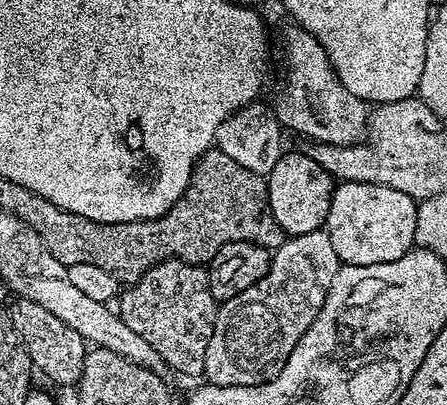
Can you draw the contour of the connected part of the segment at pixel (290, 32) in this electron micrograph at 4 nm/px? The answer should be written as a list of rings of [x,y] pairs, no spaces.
[[[292,22],[286,24],[287,26],[282,30],[281,36],[285,39],[285,80],[289,84],[282,86],[282,96],[278,98],[277,104],[275,103],[277,120],[281,123],[282,129],[289,131],[290,128],[291,131],[306,136],[309,142],[334,144],[339,148],[356,145],[360,141],[357,139],[360,136],[362,139],[367,128],[366,101],[361,100],[355,94],[351,94],[351,90],[347,90],[347,86],[343,86],[343,82],[339,82],[335,70],[329,65],[328,54],[325,53],[321,43],[313,35],[297,24]]]

